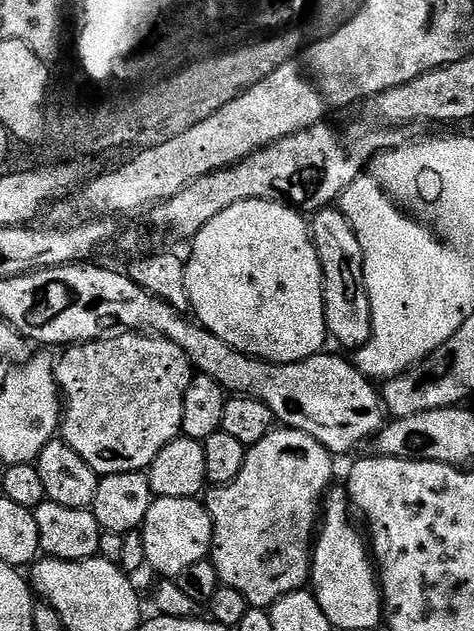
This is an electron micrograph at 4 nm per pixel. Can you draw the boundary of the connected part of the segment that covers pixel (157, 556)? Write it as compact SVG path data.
M155 497L149 507L149 515L145 515L141 526L145 543L145 559L149 569L163 579L173 579L181 575L193 563L208 560L213 539L213 523L202 500L186 497L185 499L169 499Z

